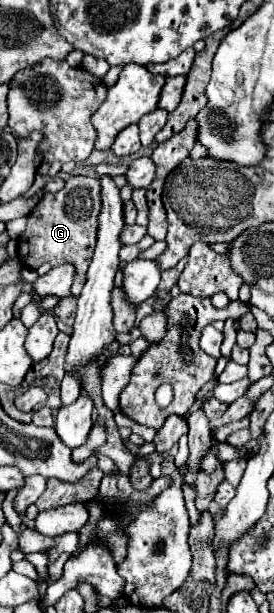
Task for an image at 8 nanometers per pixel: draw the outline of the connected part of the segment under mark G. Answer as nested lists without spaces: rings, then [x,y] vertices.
[[[71,176],[65,188],[55,194],[45,194],[33,212],[27,216],[27,228],[17,240],[17,256],[27,268],[39,268],[49,262],[53,268],[61,264],[75,266],[70,296],[78,298],[85,284],[85,274],[89,260],[93,256],[93,246],[97,242],[97,216],[101,212],[101,184],[99,178],[91,176]]]

